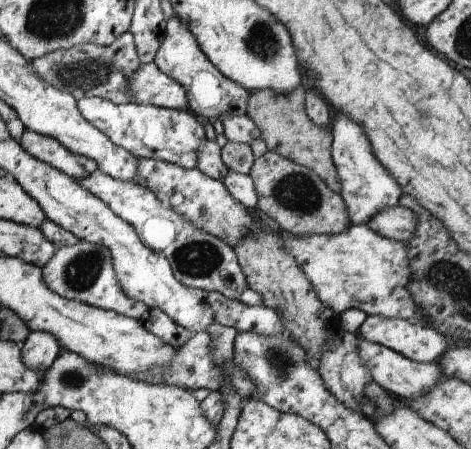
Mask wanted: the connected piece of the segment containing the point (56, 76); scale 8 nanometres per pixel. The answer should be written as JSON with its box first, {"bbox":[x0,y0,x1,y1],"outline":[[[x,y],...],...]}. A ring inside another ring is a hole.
{"bbox":[30,31,140,104],"outline":[[[130,31],[122,34],[113,44],[101,46],[87,43],[33,59],[30,65],[37,76],[57,90],[68,92],[79,102],[82,98],[103,97],[115,104],[132,102],[128,96],[128,80],[140,67],[139,55]]]}

